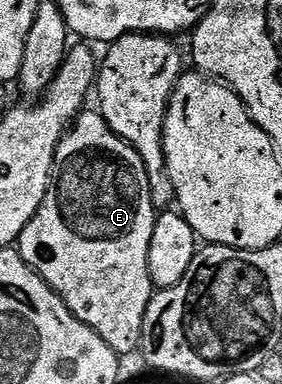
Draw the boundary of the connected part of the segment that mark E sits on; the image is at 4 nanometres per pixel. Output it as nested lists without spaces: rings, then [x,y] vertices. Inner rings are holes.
[[[96,109],[88,110],[78,114],[74,118],[72,126],[61,137],[61,143],[55,152],[55,160],[53,161],[53,175],[49,177],[49,187],[35,212],[35,216],[29,221],[27,228],[23,228],[19,239],[19,253],[21,259],[61,297],[63,304],[67,304],[67,308],[74,316],[83,320],[83,324],[87,324],[87,328],[96,332],[118,356],[126,356],[125,354],[131,353],[133,349],[136,351],[141,345],[141,333],[143,332],[143,320],[147,316],[147,304],[151,304],[155,293],[155,287],[149,275],[149,249],[159,212],[151,204],[151,188],[147,184],[147,168],[143,164],[143,160],[139,160],[139,152],[135,152],[135,148],[131,148],[131,144],[124,142],[109,127],[107,120],[101,113]]]

